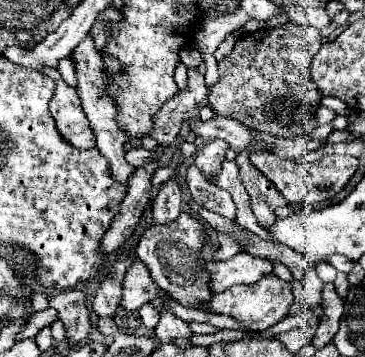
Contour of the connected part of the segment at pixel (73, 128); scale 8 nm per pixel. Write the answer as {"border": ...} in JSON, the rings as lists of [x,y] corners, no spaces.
{"border":[[[45,68],[43,74],[57,80],[57,88],[49,104],[49,112],[55,120],[57,132],[75,148],[93,148],[93,130],[89,128],[77,90],[61,80],[57,68]]]}

